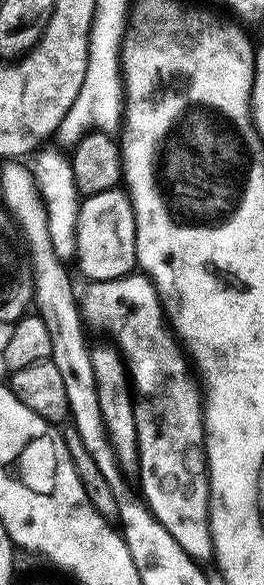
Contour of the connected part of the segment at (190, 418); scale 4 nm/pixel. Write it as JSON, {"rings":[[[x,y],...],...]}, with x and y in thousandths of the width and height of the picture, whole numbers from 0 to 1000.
{"rings":[[[504,467],[470,470],[455,477],[420,477],[417,480],[345,480],[314,485],[322,491],[295,497],[295,526],[303,544],[314,547],[322,561],[337,568],[383,566],[394,573],[413,573],[420,585],[447,595],[455,605],[470,612],[470,626],[485,631],[492,643],[492,660],[508,670],[508,726],[523,733],[523,788],[530,790],[530,810],[523,824],[545,836],[542,855],[576,882],[636,906],[659,918],[659,925],[674,925],[674,932],[689,932],[689,938],[705,942],[712,950],[746,959],[799,957],[803,947],[803,913],[788,904],[788,779],[773,776],[773,709],[765,704],[765,672],[727,651],[716,619],[705,615],[701,602],[689,598],[686,588],[674,585],[663,571],[644,564],[640,554],[629,550],[621,523],[606,520],[606,504],[591,499],[591,489],[576,485],[572,477],[542,467]]]}

